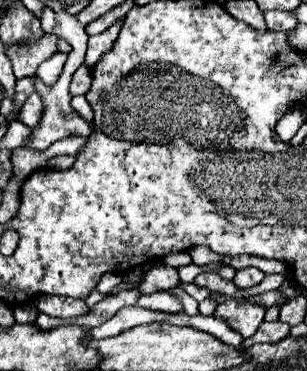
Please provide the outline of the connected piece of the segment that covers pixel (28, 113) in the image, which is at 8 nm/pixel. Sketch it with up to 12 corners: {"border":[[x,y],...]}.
{"border":[[40,94],[24,102],[18,118],[26,126],[40,124],[44,104]]}

